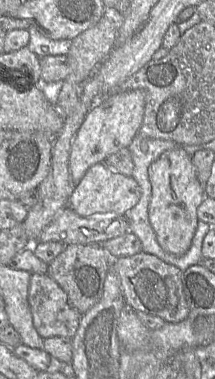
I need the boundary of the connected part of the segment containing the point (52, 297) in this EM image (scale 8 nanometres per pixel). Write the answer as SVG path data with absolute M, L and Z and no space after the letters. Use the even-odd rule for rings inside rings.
M48 273L31 275L28 299L34 326L43 338L74 337L82 314L69 304L67 293Z

